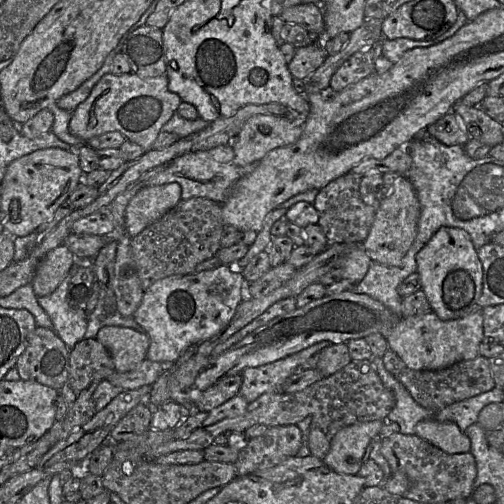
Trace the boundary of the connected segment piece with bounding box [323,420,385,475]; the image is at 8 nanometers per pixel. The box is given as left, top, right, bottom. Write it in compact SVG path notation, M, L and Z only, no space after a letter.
M373 420L349 425L332 438L324 463L335 472L356 475L370 442L380 435L384 420Z

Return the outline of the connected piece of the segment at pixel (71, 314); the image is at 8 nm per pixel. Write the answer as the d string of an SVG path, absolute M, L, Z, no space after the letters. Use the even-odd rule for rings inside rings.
M75 258L75 264L58 288L48 296L37 297L38 304L53 323L54 332L69 350L84 339L88 327L88 315L85 310L72 308L67 301L70 280L78 267L85 264L91 264L91 261L80 261Z

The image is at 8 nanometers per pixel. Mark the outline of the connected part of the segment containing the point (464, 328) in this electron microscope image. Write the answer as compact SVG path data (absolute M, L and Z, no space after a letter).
M354 290L324 296L272 319L221 355L193 355L172 371L168 380L169 401L191 406L192 391L204 391L221 378L240 374L245 368L275 362L321 341L341 344L352 339L365 338L373 333L383 335L389 349L409 368L440 370L480 355L479 347L484 340L483 314L482 309L477 309L465 317L452 320L442 320L433 311L418 316L402 317L393 313L380 301Z

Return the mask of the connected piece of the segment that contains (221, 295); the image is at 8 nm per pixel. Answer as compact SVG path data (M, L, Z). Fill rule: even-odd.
M237 262L215 269L186 275L173 275L154 282L144 293L135 311L135 321L150 339L147 359L173 365L191 345L212 338L232 320L243 301L244 276L237 271Z

